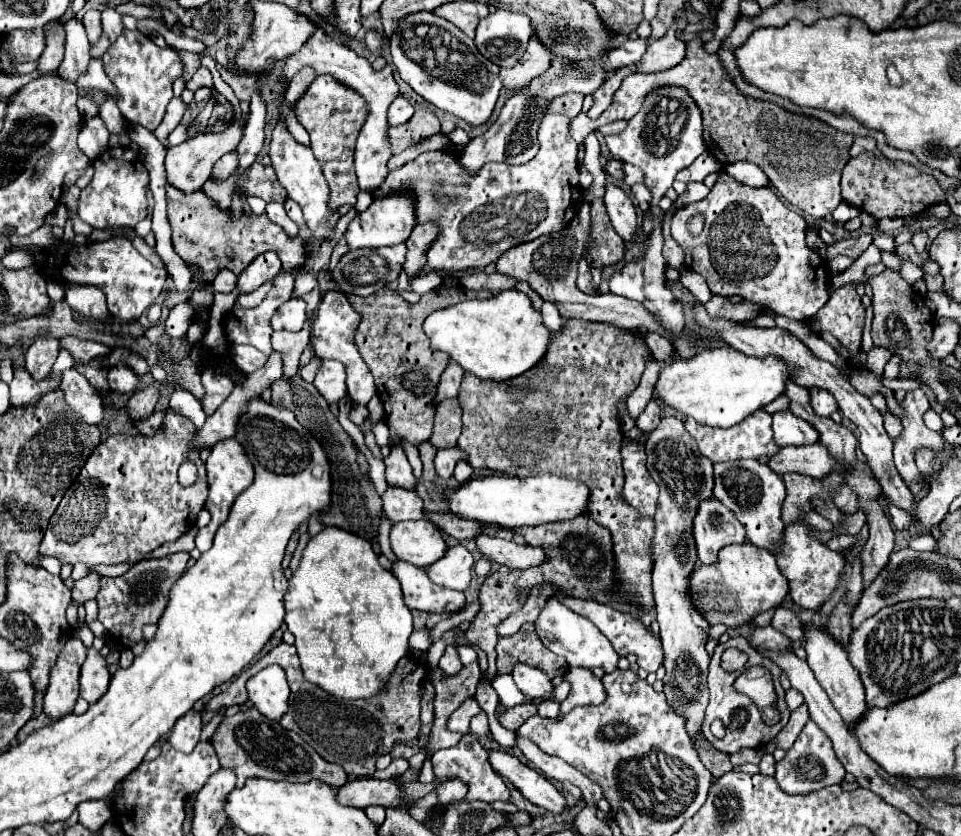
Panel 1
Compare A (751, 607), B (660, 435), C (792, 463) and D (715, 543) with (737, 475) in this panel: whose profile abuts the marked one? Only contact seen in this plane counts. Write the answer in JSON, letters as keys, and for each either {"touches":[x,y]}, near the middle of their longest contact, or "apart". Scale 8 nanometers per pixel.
{"A":{"touches":[759,547]},"B":{"touches":[713,478]},"C":{"touches":[773,470]},"D":{"touches":[734,512]}}

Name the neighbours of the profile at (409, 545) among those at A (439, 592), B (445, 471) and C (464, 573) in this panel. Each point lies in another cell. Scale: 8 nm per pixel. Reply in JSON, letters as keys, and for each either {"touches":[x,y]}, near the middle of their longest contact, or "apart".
{"A":{"touches":[410,562]},"B":"apart","C":{"touches":[438,557]}}

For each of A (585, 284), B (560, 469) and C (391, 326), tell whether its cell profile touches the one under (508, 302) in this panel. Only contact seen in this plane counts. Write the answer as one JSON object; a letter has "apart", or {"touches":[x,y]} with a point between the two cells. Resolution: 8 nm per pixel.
{"A":"apart","B":{"touches":[515,376]},"C":{"touches":[441,308]}}

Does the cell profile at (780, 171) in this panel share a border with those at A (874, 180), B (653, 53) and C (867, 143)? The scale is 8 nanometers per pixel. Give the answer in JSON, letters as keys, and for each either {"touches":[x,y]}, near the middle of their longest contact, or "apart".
{"A":{"touches":[840,179]},"B":{"touches":[666,69]},"C":{"touches":[850,147]}}

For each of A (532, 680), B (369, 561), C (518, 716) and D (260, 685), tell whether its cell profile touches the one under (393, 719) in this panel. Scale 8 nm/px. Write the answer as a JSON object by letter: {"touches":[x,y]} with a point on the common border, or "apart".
{"A":"apart","B":{"touches":[333,694]},"C":"apart","D":{"touches":[260,670]}}

